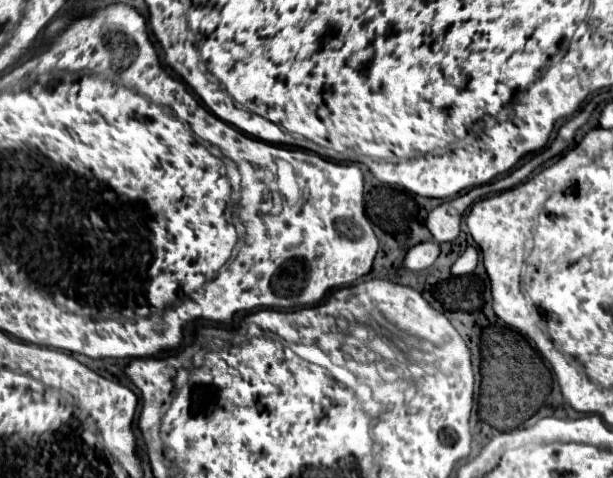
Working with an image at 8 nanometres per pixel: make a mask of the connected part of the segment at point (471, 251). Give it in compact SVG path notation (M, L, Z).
M474 246L466 248L466 252L454 262L452 266L452 274L456 276L464 276L464 274L470 274L478 264L478 250Z

